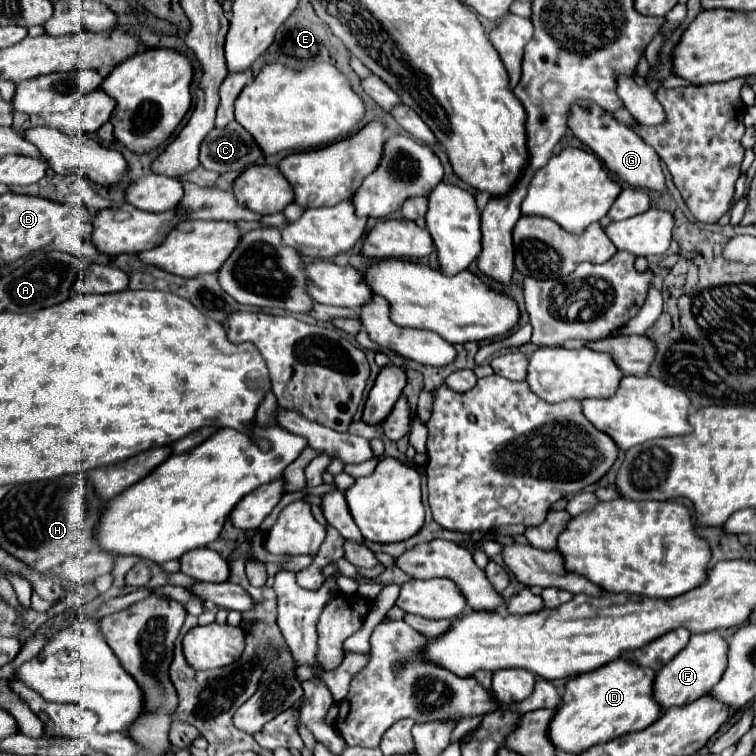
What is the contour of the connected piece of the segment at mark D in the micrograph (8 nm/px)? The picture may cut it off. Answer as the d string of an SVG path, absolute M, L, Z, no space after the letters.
M623 659L603 665L603 669L595 669L595 673L581 673L579 677L569 679L561 707L549 721L547 733L551 743L555 743L555 747L563 749L565 753L581 755L593 745L645 729L661 715L661 707L651 701L653 679L653 669L631 665Z

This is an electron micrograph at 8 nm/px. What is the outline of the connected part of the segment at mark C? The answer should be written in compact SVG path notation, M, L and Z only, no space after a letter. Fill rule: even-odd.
M237 121L223 129L213 129L201 143L199 161L205 169L215 173L241 171L263 159L263 151L255 139Z

